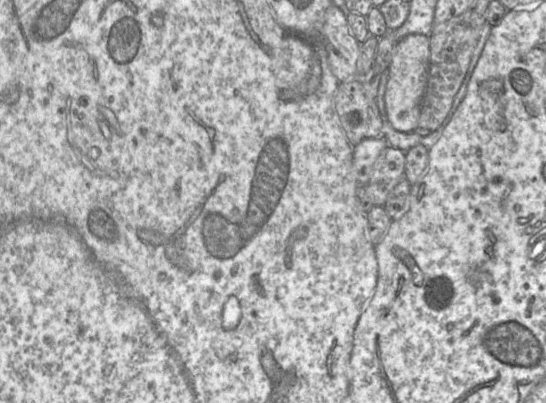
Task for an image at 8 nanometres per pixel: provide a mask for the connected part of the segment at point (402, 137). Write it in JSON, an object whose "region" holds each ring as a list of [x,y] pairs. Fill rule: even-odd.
{"region":[[[448,114],[440,126],[427,136],[421,136],[415,132],[400,132],[395,130],[389,121],[382,121],[382,136],[387,140],[388,146],[407,152],[410,148],[423,145],[431,149],[441,138],[445,128],[450,123],[454,114]]]}

